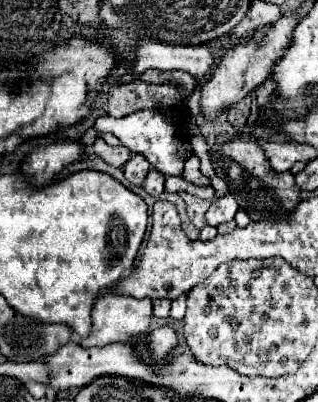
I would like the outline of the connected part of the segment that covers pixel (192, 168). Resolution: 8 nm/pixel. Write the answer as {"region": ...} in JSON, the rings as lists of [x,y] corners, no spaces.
{"region":[[[193,154],[193,156],[185,162],[183,172],[181,172],[181,178],[187,180],[187,182],[191,182],[191,184],[195,184],[195,186],[205,186],[205,184],[209,184],[209,180],[201,174],[199,166],[201,166],[201,160]]]}

